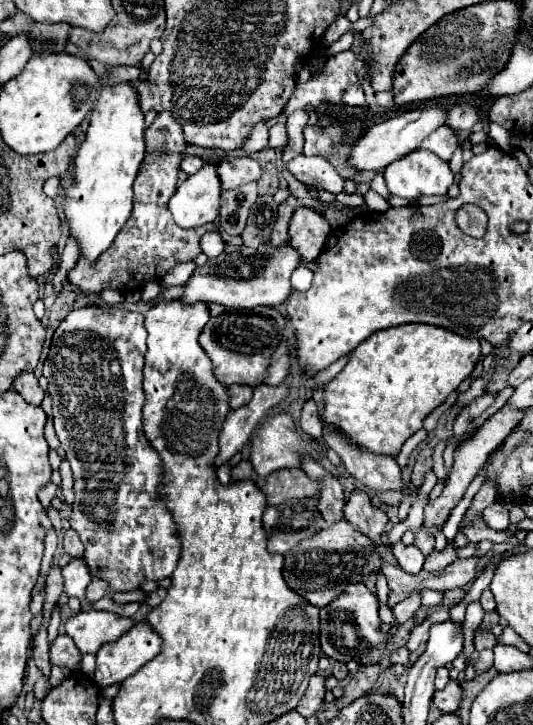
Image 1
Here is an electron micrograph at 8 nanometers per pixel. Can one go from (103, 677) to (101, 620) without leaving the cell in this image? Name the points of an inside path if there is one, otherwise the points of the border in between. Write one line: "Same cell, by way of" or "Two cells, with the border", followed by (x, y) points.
Two cells, with the border (95, 654), (100, 650), (100, 647), (104, 646), (104, 643), (111, 643), (117, 641), (118, 639), (120, 639), (122, 635), (125, 635), (135, 624)

